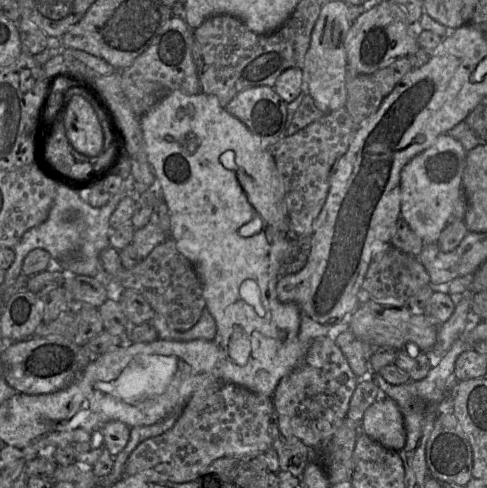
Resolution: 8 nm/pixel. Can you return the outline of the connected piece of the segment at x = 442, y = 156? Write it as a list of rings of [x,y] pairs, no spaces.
[[[442,134],[429,148],[413,157],[401,171],[400,216],[410,229],[422,239],[424,245],[437,243],[440,234],[450,221],[454,204],[460,195],[467,153],[458,140],[448,134]]]

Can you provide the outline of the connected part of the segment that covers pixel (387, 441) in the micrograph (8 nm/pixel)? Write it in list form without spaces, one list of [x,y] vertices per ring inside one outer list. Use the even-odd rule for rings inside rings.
[[[385,396],[366,409],[360,432],[393,451],[400,451],[406,443],[404,417],[397,403]]]

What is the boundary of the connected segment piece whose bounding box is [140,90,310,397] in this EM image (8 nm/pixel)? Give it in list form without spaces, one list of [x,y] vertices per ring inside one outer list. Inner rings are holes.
[[[180,90],[172,91],[141,116],[140,126],[148,161],[153,168],[155,178],[159,181],[161,197],[169,209],[170,238],[175,241],[178,250],[190,261],[198,274],[206,307],[216,324],[217,332],[214,341],[220,348],[219,375],[225,381],[272,397],[279,380],[299,365],[310,345],[301,342],[298,338],[300,328],[298,306],[293,302],[280,302],[277,298],[276,286],[279,278],[283,276],[285,257],[293,233],[287,216],[284,185],[276,170],[275,162],[268,149],[261,148],[259,141],[250,130],[222,107],[216,96],[204,92],[188,95]]]

